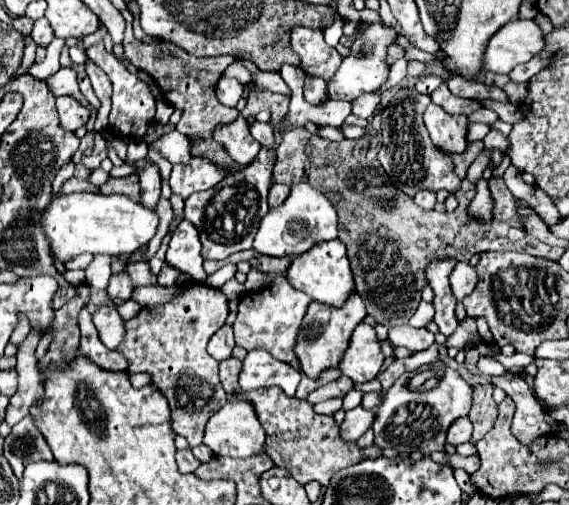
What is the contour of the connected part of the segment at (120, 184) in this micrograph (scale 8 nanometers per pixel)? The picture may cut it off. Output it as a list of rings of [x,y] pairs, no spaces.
[[[130,174],[126,178],[110,178],[106,184],[100,186],[102,194],[126,194],[134,202],[140,202],[140,186],[138,176]]]

